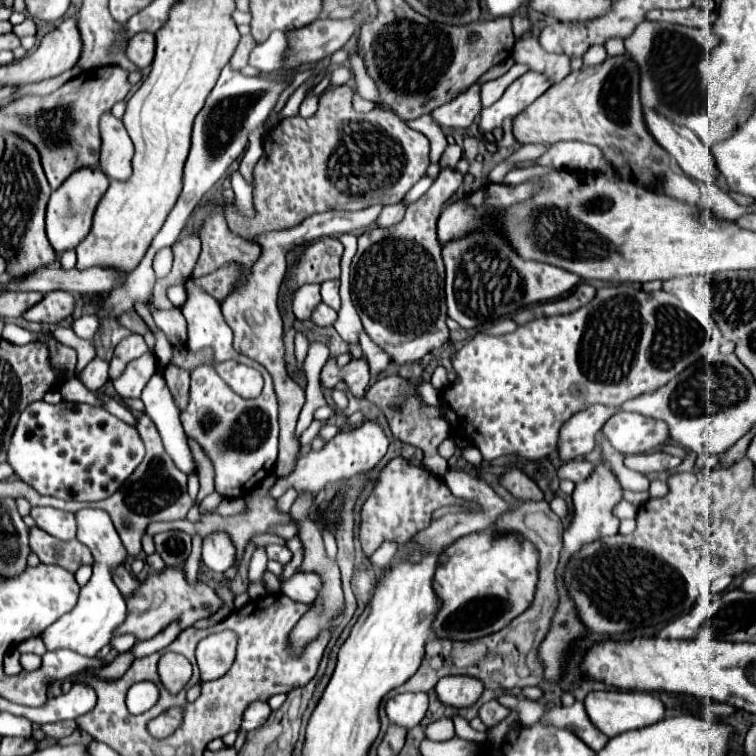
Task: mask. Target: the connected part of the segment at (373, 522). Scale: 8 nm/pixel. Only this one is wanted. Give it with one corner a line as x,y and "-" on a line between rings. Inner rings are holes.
394,458
382,470
378,484
374,486
372,496
362,506
362,526
360,526
360,542
366,556
372,556
374,550
384,540
396,540
398,544
408,542
420,530
430,526
432,512
440,506
460,504
458,498
452,496
444,480
422,466
410,466
404,458

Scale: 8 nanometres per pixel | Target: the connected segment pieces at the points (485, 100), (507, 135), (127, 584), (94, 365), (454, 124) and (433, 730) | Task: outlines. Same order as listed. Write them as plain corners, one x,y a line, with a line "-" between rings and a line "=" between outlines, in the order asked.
514,64
502,78
492,80
492,82
484,82
481,85
481,103
482,106
491,106
500,99
504,90
522,74
526,74
530,68
526,64
=
508,120
508,124
503,124
502,126
504,135
500,141
496,141
495,144
497,147
508,148
516,143
516,140
512,133
512,120
=
116,568
114,580
116,580
116,586
120,588
124,598
130,598
138,590
138,586
140,586
140,580
136,580
126,568
=
94,358
86,368
84,372
80,374
80,380
82,384
88,388
88,390
100,390
106,382
108,382
108,368
110,364
104,360
104,358
=
474,84
456,100
436,108
434,120
442,128
468,128
480,114
480,84
=
440,718
440,720
436,720
434,724
428,726
426,734
428,734
430,740
450,740
450,738
456,736
454,724
452,724
450,718

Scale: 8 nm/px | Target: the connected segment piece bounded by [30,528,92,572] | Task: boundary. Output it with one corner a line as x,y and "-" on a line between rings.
42,528
30,530
30,548
38,554
40,562
56,564
70,572
76,572
82,564
92,564
92,554
80,540
60,542
54,536
48,536

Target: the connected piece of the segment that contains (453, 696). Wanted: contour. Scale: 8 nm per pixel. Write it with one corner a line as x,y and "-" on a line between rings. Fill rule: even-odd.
446,676
436,684
438,700
454,708
472,706
482,692
484,684
472,676

